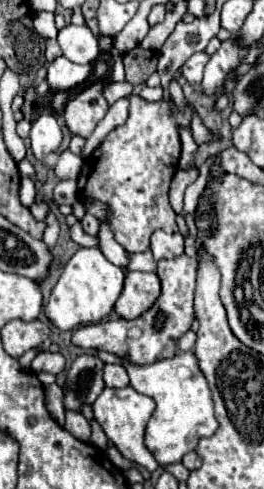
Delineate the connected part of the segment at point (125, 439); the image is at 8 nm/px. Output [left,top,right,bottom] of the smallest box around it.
[93,385,159,471]

